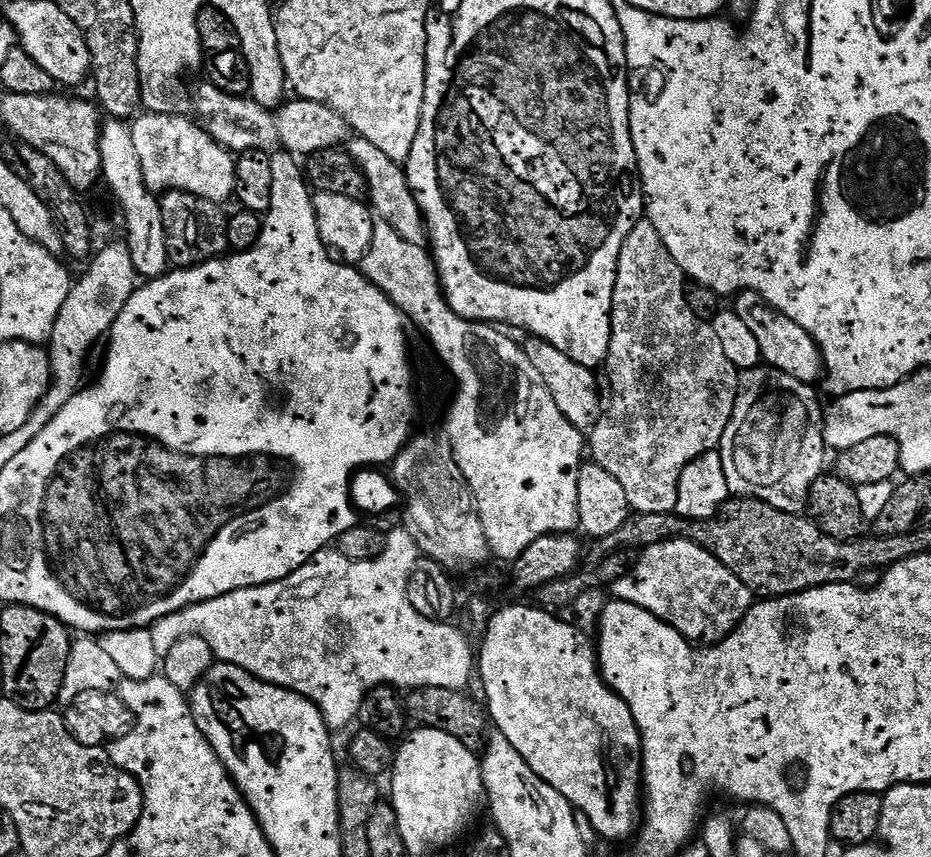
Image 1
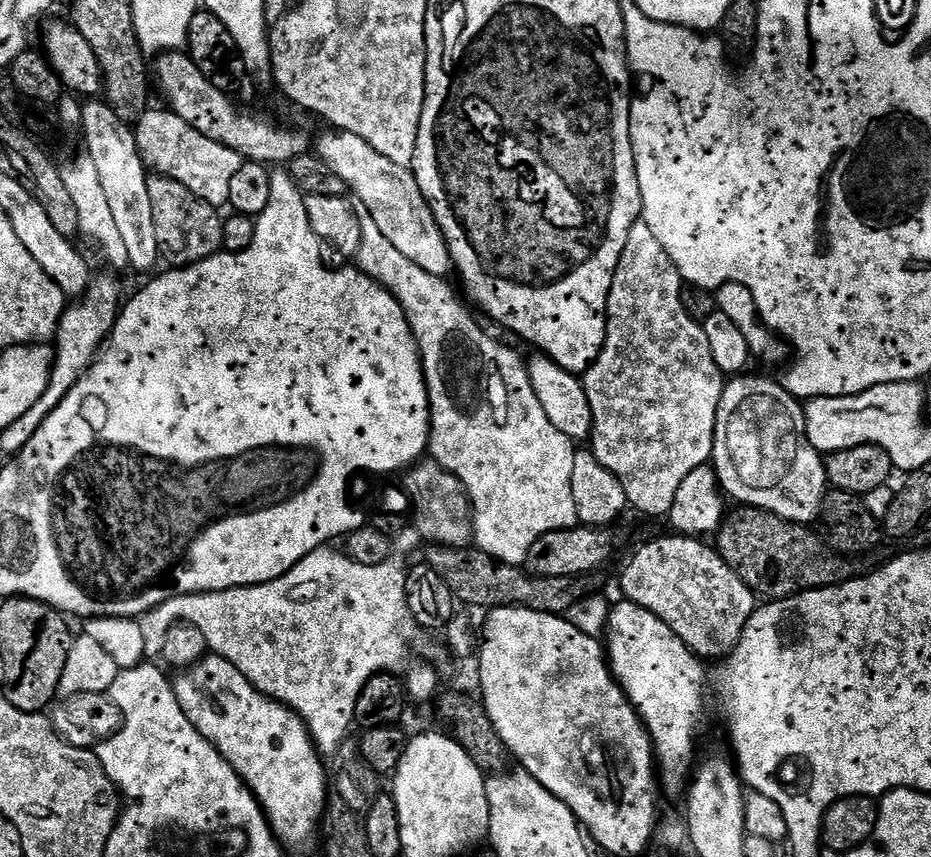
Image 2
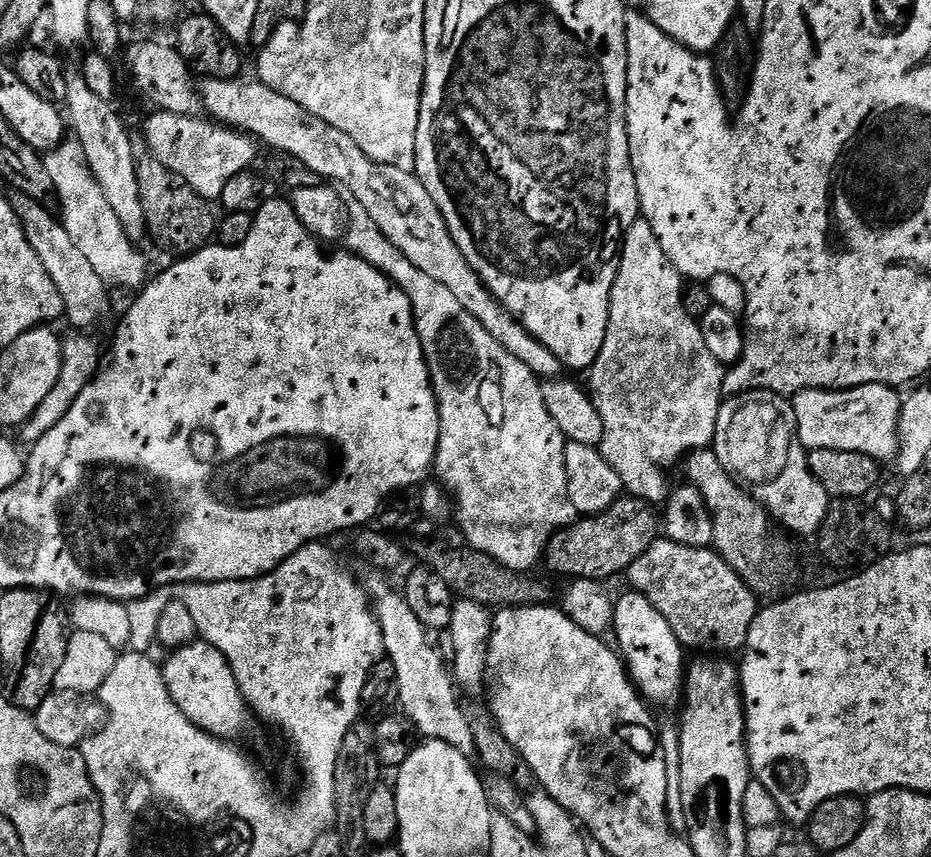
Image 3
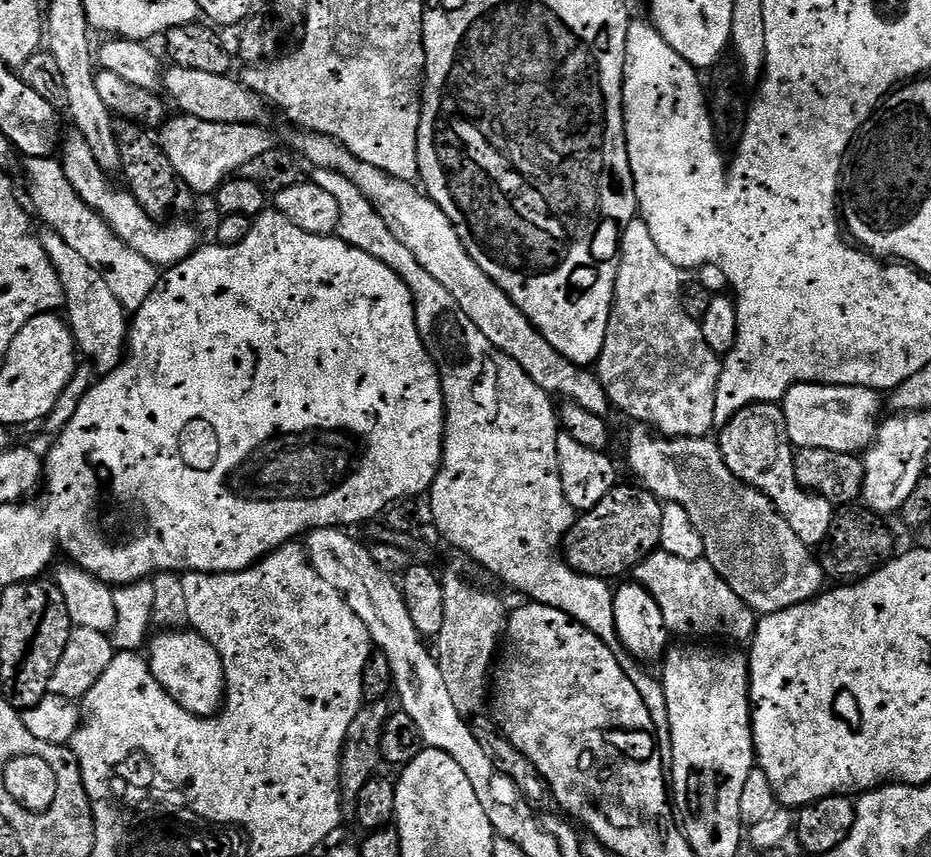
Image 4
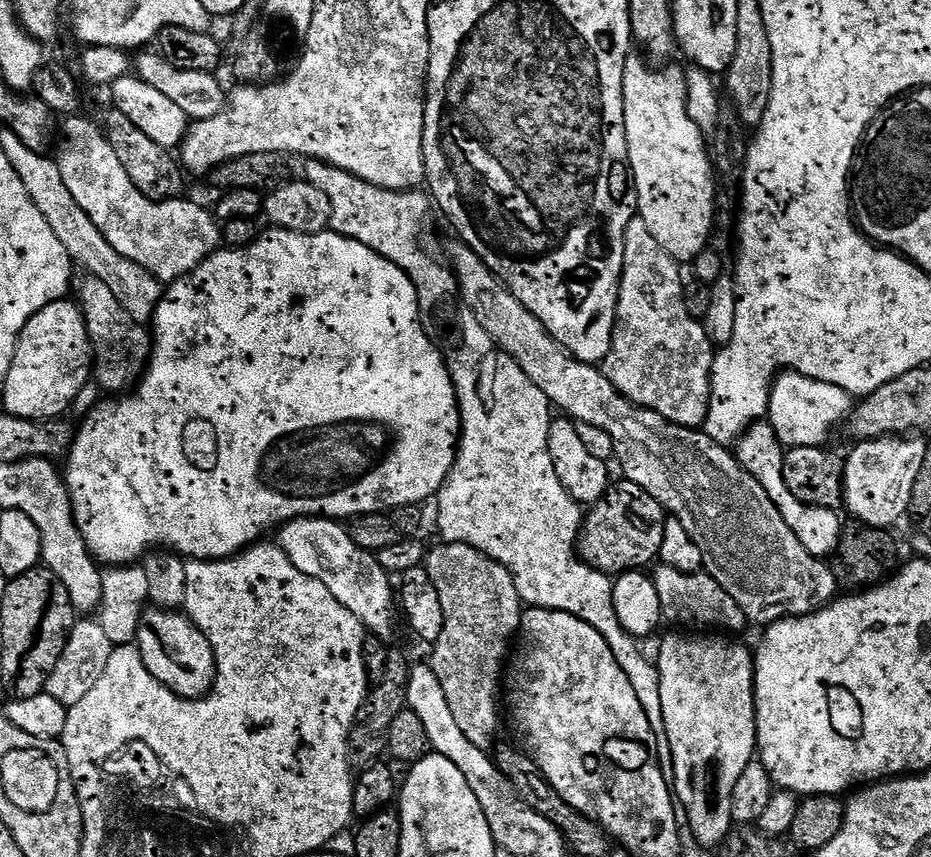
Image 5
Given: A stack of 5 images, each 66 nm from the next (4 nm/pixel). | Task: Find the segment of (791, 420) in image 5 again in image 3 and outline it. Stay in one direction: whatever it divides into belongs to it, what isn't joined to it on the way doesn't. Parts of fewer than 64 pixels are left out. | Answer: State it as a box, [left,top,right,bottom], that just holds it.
[792,384,902,462]

